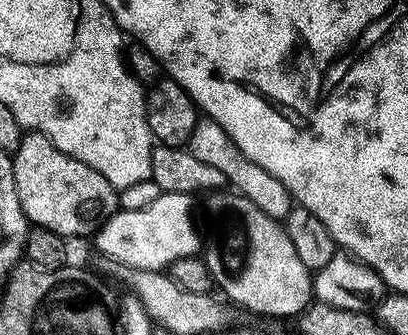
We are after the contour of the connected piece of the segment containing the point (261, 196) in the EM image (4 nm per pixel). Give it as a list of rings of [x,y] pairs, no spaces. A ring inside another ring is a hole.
[[[209,118],[199,119],[196,130],[192,130],[188,151],[196,157],[197,161],[204,162],[205,165],[212,166],[219,173],[224,174],[227,185],[231,189],[234,187],[241,199],[252,202],[256,210],[268,214],[268,218],[284,222],[296,206],[294,195],[286,189],[284,182],[272,178],[268,170],[256,166],[256,162],[252,162],[252,158],[248,158],[248,154],[244,154],[244,150],[240,150],[240,146],[236,146],[232,138],[228,138],[228,130],[224,130],[224,126],[220,126],[216,121]]]

